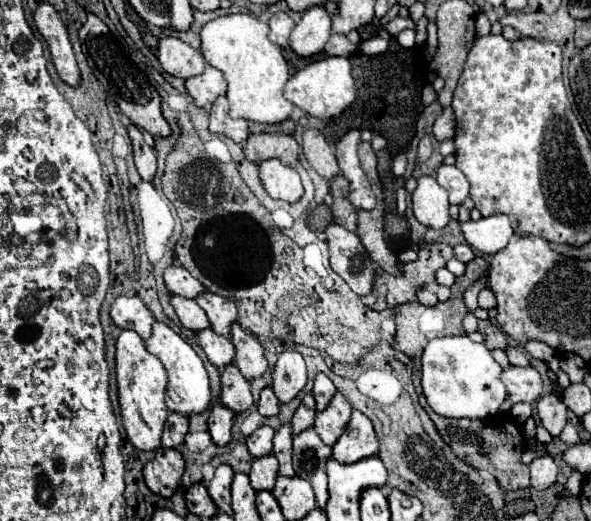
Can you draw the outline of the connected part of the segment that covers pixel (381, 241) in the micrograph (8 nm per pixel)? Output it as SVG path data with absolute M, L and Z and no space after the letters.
M378 205L372 211L360 211L358 213L358 231L356 235L362 239L364 247L368 249L370 257L390 275L400 277L400 263L394 251L388 247L388 241L384 237L384 205Z

